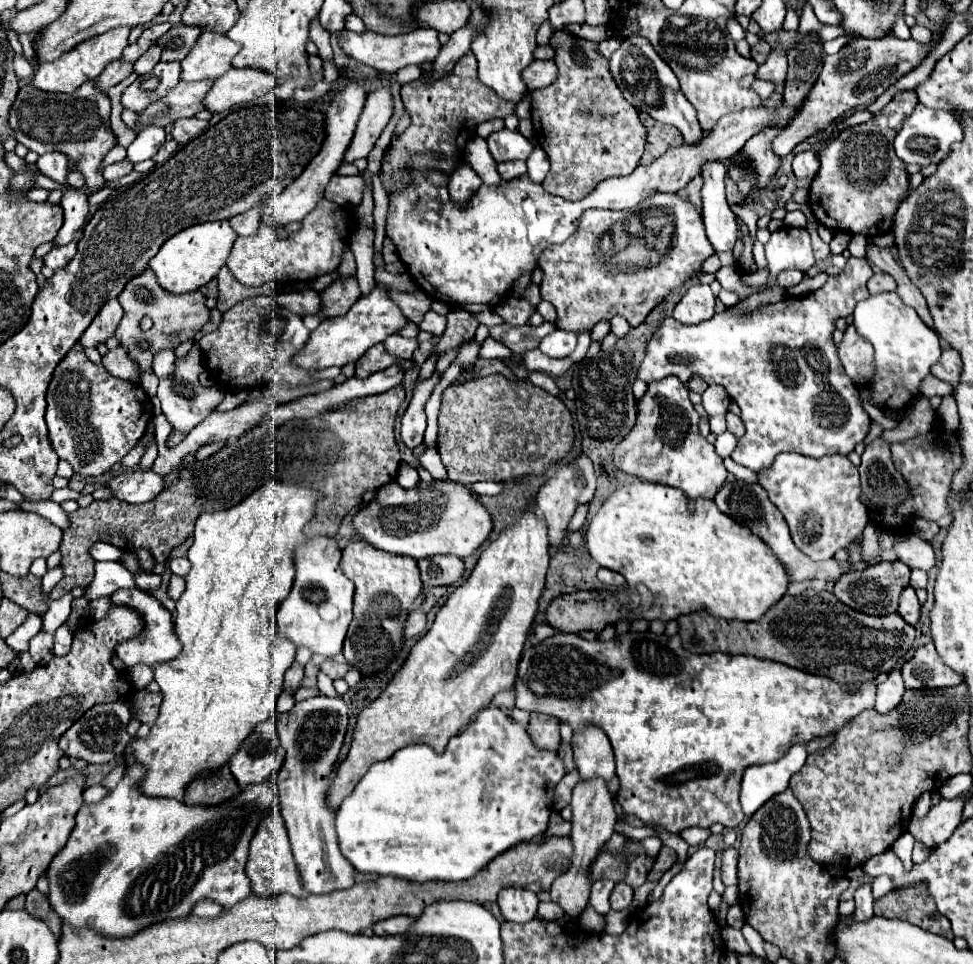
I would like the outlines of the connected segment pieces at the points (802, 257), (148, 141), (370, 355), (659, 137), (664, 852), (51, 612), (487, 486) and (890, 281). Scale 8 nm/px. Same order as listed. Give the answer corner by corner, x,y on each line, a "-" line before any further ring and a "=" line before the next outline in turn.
778,229
772,233
766,243
766,261
768,261
768,283
764,289
772,289
776,285
776,277
780,271
798,269
806,273
814,265
812,243
806,229
=
148,125
146,129
142,129
136,139
130,143
128,147
128,159
132,163
140,163
146,159
152,159
156,155
156,151
164,145
166,141
166,131
164,127
158,125
=
384,343
372,347
368,353
364,353
358,361
356,361
356,377
370,377
376,371
384,371
386,367
392,365
400,365
404,369
409,369
414,366
414,362
408,359
398,359
394,355
390,355
384,349
=
640,113
642,123
648,127
648,143
646,143
646,151
640,159
640,165
644,163
652,163
654,159
658,159
660,155
664,155
664,151
668,151
668,147
680,145
684,139
680,137
680,131
672,125
664,125
658,123
656,119
652,119
648,113
=
662,847
658,859
654,861
654,865
652,865
650,873
648,873
648,879
658,881
664,875
664,871
668,871
674,863
676,863
676,853
670,847
=
64,595
50,605
50,609
42,617
42,627
44,627
46,633
50,633
50,631
54,633
68,619
70,603
72,603
72,595
=
472,483
468,487
476,495
498,495
502,491
502,483
=
876,271
868,281
870,293
882,293
882,291
896,291
896,281
884,271

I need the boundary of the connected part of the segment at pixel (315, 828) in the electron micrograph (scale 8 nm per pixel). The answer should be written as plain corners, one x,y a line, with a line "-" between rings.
318,695
296,703
288,713
276,719
280,745
286,749
286,761
276,773
282,819
292,843
292,853
308,893
330,893
352,887
354,867
338,849
334,831
334,809
328,803
334,763
342,749
348,727
348,705
336,697

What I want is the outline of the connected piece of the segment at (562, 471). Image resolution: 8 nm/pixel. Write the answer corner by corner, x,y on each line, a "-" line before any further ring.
580,453
574,461
566,463
566,465
560,465
556,475
550,477
538,491
536,495
536,507
538,511
542,511
544,519
546,519
546,525
548,525
548,537
550,537
550,545
558,547
564,539
564,531
566,531
566,525
568,521
572,519
574,511
578,509
578,505
586,505
592,501
594,497
594,491
596,491
596,475
594,475
594,467
592,467
592,461
586,453

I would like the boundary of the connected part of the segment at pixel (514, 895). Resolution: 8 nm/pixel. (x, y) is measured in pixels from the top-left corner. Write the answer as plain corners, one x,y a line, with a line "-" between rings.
506,887
498,895
498,905
502,911
502,917
506,921
514,923
526,923
536,917
538,911
538,897
536,893
528,889
516,889
516,887

